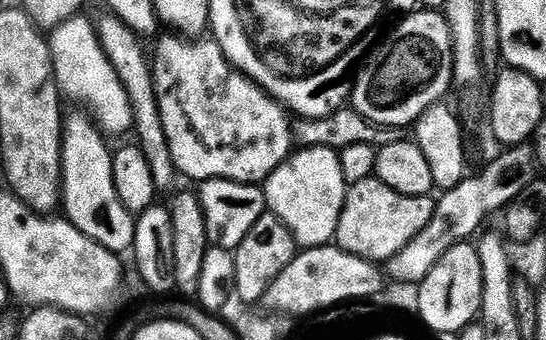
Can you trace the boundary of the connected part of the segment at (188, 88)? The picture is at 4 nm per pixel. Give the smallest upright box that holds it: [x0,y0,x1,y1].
[152,35,296,185]

